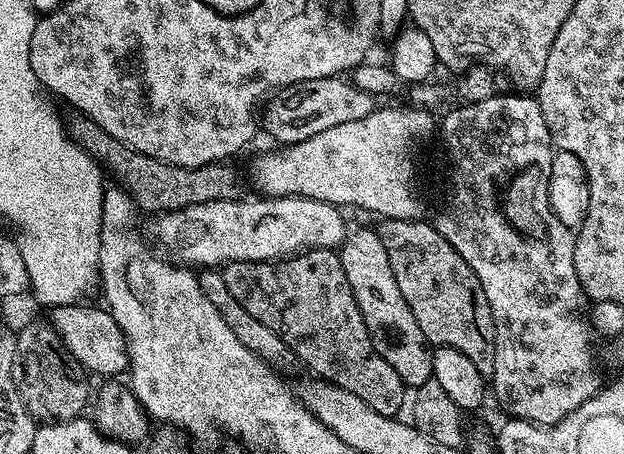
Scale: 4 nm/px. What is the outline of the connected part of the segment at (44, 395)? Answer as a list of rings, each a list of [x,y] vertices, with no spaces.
[[[37,320],[34,324],[25,324],[16,333],[17,391],[21,393],[21,402],[30,416],[37,422],[60,422],[76,420],[82,415],[85,403],[89,400],[90,377],[79,361],[73,357],[64,345],[59,333],[49,322]]]

